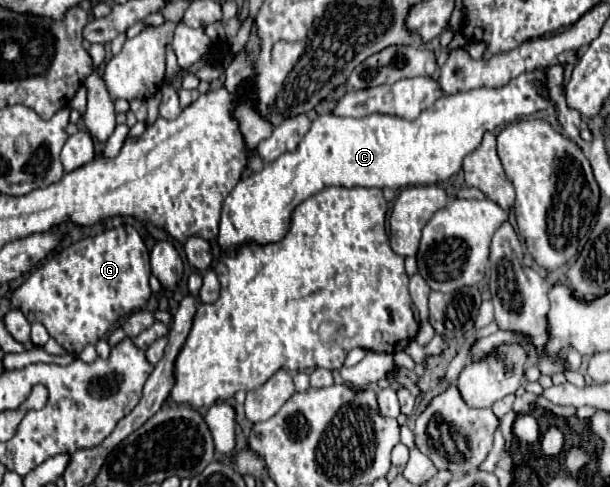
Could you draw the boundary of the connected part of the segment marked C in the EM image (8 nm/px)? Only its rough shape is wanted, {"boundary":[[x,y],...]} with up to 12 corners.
{"boundary":[[545,68],[411,122],[321,114],[241,178],[219,246],[275,244],[325,186],[455,176],[483,134],[553,106]]}

